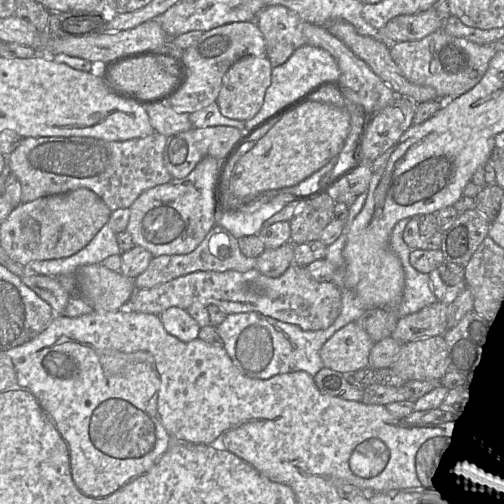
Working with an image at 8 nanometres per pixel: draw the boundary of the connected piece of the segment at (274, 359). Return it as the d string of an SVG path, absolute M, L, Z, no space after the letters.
M367 191L358 195L349 206L349 216L345 228L335 242L330 244L325 258L335 267L332 282L341 291L341 311L336 320L328 328L317 331L305 331L300 327L265 316L260 312L242 312L228 314L216 329L223 340L223 348L232 360L233 365L244 375L256 379L269 379L278 374L297 371L307 372L315 376L324 367L320 357L320 349L324 343L340 328L358 318L367 310L360 298L346 286L346 262L343 249L347 241L348 229L361 211L367 198Z

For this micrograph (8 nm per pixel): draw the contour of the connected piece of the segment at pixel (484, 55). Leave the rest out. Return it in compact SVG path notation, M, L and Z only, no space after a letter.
M443 28L420 40L390 44L390 55L402 74L412 83L435 89L447 101L472 89L485 74L496 49L494 44L479 45L447 34Z

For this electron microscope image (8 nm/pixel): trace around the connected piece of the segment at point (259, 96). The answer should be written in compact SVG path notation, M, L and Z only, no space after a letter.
M248 55L237 60L223 77L216 100L221 114L229 119L247 121L261 109L267 88L271 84L273 66L266 55Z

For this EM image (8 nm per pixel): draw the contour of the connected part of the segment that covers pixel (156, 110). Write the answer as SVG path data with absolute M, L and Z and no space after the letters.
M154 104L146 107L150 124L155 132L169 137L193 128L188 113L177 113L168 104Z

